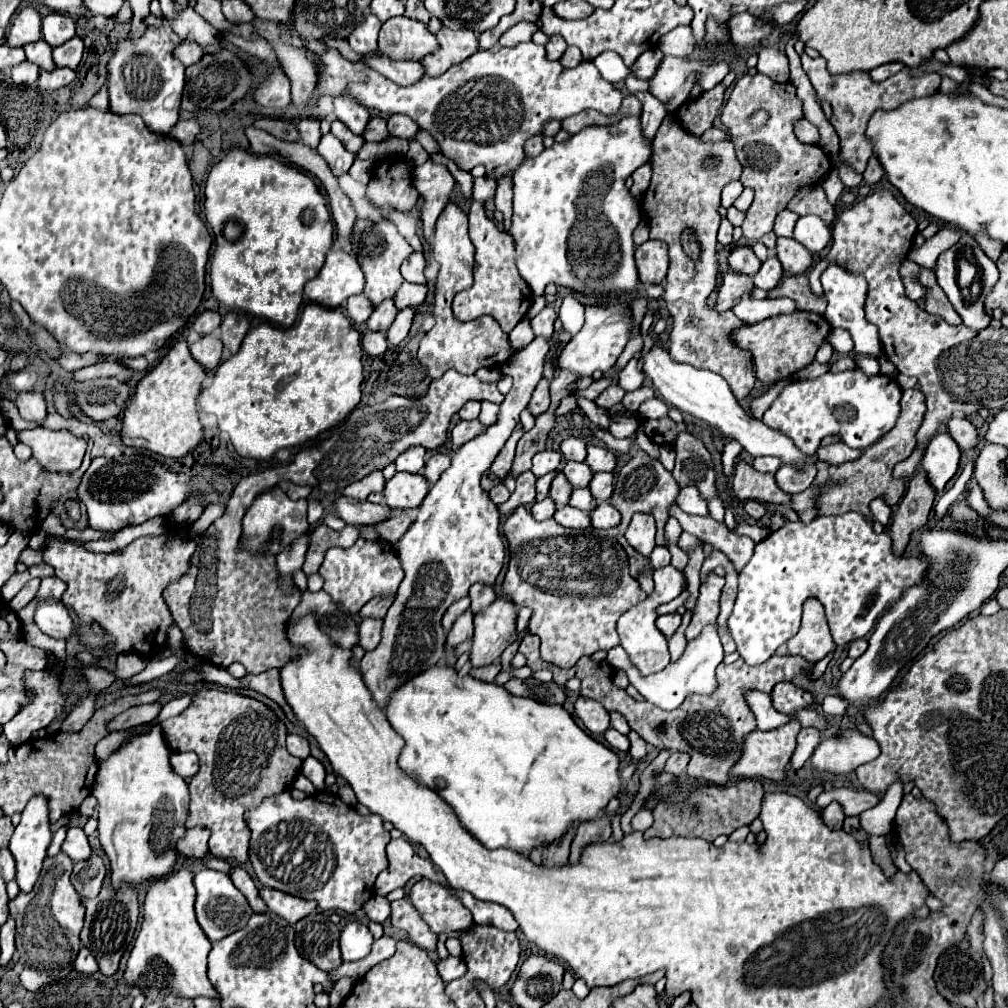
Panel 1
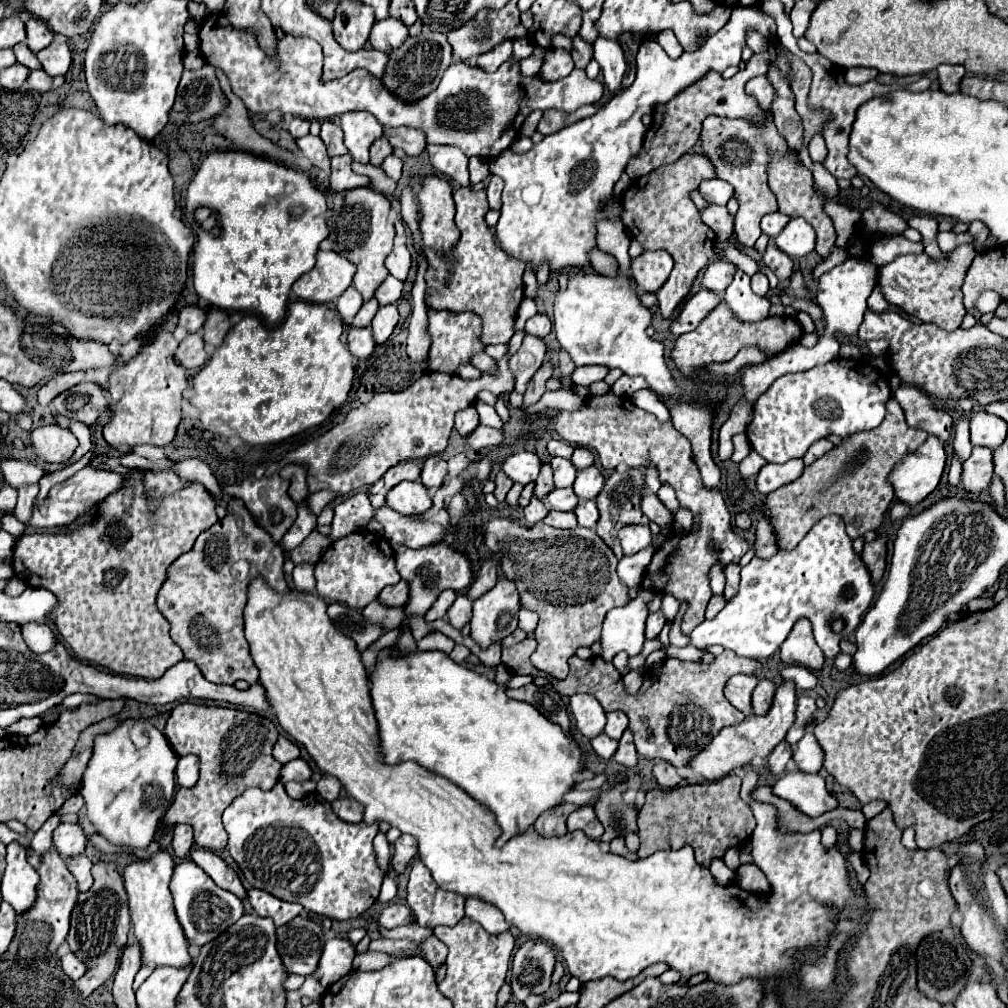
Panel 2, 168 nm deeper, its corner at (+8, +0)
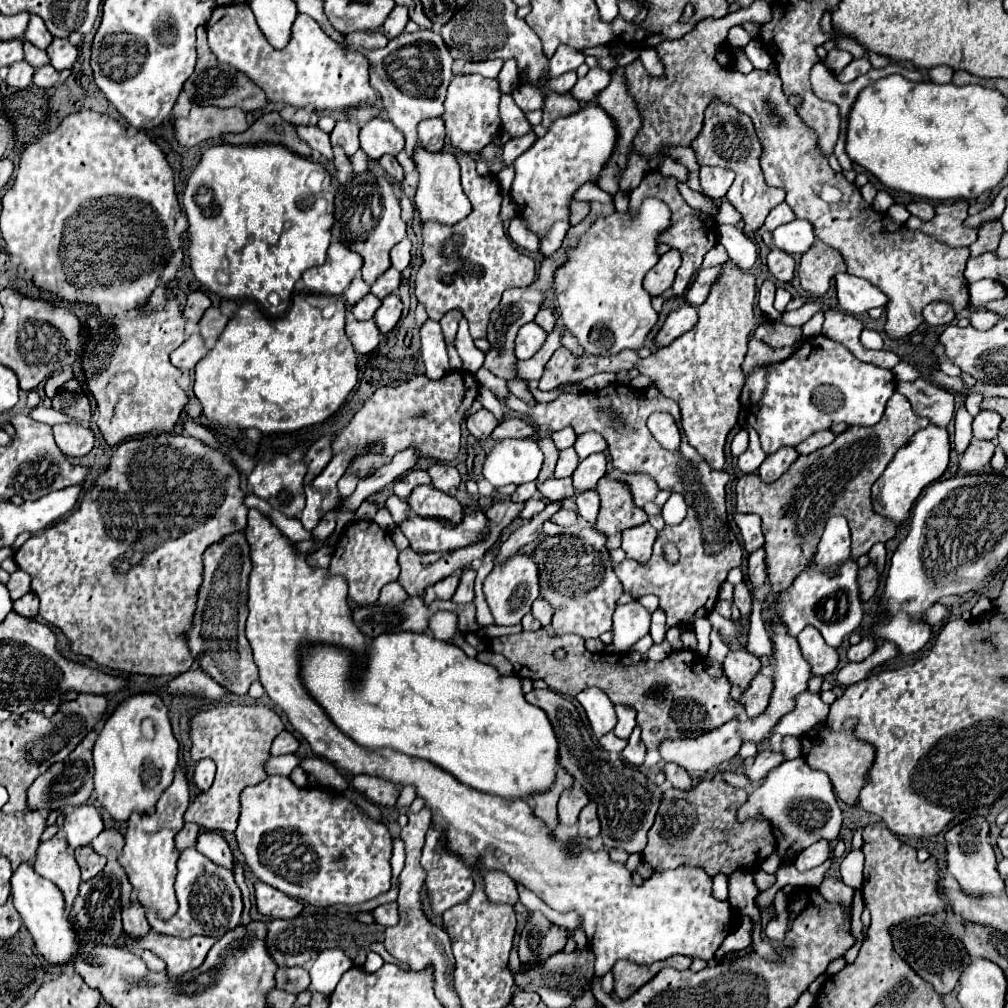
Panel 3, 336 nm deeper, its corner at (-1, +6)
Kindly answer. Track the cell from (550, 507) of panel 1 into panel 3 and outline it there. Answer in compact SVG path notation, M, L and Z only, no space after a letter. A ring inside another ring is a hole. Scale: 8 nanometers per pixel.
M531 497L531 499L525 501L525 505L523 505L523 509L521 509L521 517L523 517L523 519L531 519L535 513L539 513L539 511L543 511L543 509L545 509L545 503L543 503L541 499Z

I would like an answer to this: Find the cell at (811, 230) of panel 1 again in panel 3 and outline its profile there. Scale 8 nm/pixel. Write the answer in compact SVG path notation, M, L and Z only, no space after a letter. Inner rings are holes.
M795 219L791 223L779 225L773 231L773 243L777 249L789 255L803 255L815 241L815 233L809 221Z

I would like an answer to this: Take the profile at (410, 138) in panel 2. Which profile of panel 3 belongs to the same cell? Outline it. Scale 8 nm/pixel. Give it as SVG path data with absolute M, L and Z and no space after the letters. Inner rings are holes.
M441 117L425 119L419 123L419 145L427 151L441 151L445 145L445 125Z

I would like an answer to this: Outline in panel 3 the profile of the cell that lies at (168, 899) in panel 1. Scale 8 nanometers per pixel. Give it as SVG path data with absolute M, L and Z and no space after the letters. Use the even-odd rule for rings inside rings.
M179 763L175 767L173 783L161 793L155 813L133 813L127 821L125 845L119 855L119 863L125 869L129 883L137 889L137 899L145 909L155 909L159 917L171 917L177 909L177 899L173 891L173 881L177 875L177 857L179 851L175 849L175 835L183 827L183 813L189 807L189 781L187 781L187 765Z

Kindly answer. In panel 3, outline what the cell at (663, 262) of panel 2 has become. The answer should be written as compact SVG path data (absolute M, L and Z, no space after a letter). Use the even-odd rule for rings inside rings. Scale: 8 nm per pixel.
M675 249L661 255L659 263L653 269L649 269L649 273L645 275L643 285L647 293L657 297L657 295L663 295L667 289L671 289L679 265L681 265L681 255Z

